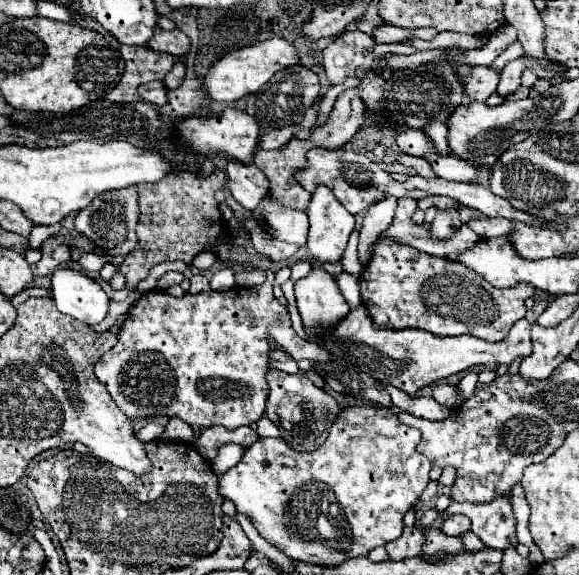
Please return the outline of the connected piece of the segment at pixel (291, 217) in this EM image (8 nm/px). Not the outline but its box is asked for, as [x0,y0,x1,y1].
[254,196,308,246]

